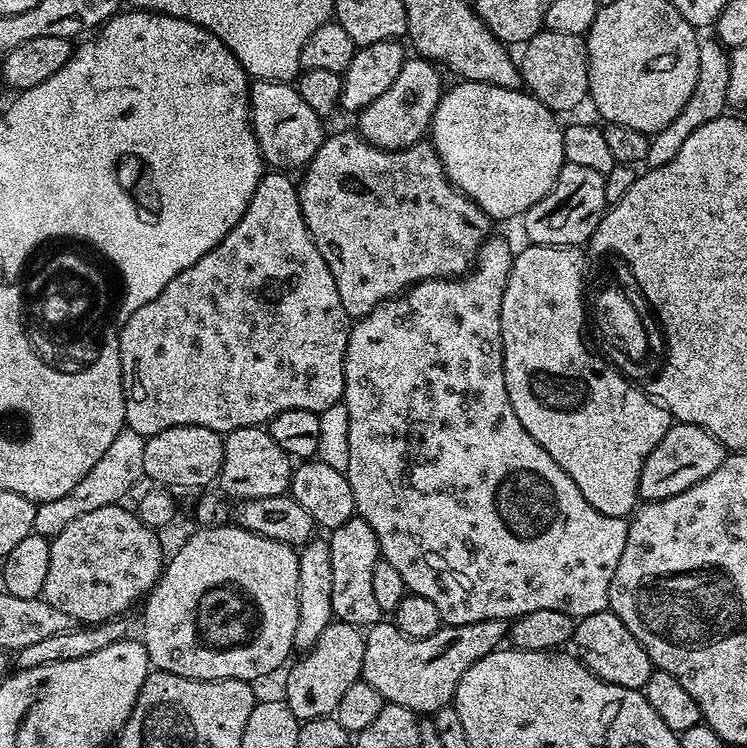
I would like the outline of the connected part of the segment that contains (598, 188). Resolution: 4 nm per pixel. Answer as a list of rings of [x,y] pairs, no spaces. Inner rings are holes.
[[[566,162],[550,194],[546,194],[542,202],[530,206],[530,210],[522,217],[524,232],[528,235],[527,243],[563,248],[587,245],[591,241],[594,230],[598,230],[598,222],[602,222],[604,213],[609,207],[605,176],[598,174],[598,170],[589,170]]]

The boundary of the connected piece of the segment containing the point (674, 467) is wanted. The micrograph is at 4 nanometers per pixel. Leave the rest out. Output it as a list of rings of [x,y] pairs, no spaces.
[[[673,423],[670,430],[650,450],[650,458],[646,458],[646,466],[642,466],[642,478],[640,479],[640,500],[661,500],[662,498],[674,498],[674,494],[682,494],[682,490],[690,490],[702,478],[714,474],[718,466],[722,466],[726,449],[714,434],[710,434],[705,428],[699,428],[693,424]]]

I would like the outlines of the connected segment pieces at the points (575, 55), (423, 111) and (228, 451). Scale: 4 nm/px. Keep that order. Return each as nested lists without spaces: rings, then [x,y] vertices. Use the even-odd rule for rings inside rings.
[[[540,31],[537,36],[530,38],[523,45],[521,56],[518,56],[520,66],[520,78],[523,87],[532,95],[537,96],[540,101],[552,112],[563,114],[572,112],[580,103],[589,99],[588,94],[588,45],[584,36],[574,34],[562,34],[561,32]]]
[[[405,59],[398,78],[394,78],[394,86],[390,86],[386,94],[374,98],[374,102],[358,114],[358,131],[375,148],[408,148],[421,143],[429,135],[432,115],[442,95],[441,69],[431,60],[415,59]]]
[[[267,427],[239,428],[224,436],[222,470],[218,484],[219,487],[224,487],[225,497],[236,496],[237,501],[274,498],[285,495],[291,489],[293,467],[293,457],[282,450],[282,446],[274,442],[274,438],[270,438]]]

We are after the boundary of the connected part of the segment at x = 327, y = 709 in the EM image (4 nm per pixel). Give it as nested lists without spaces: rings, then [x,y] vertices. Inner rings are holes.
[[[328,624],[319,635],[318,642],[314,642],[314,646],[299,657],[300,661],[296,665],[293,663],[287,669],[289,672],[284,680],[282,699],[297,720],[303,722],[336,713],[338,702],[342,702],[347,688],[361,679],[365,654],[366,636],[361,629],[355,628],[353,624]]]

